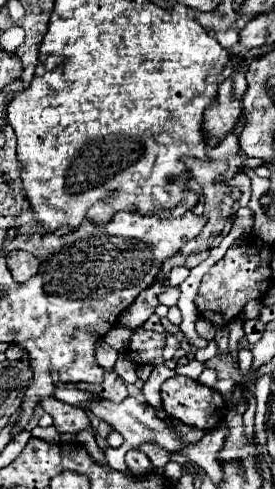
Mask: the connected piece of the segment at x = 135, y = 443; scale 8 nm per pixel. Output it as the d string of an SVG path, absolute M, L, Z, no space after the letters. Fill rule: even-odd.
M127 397L123 403L111 403L111 401L97 401L97 403L91 403L91 405L83 405L83 407L89 407L99 419L105 419L115 431L119 431L123 435L123 445L119 448L107 447L104 451L106 460L111 468L117 469L122 473L131 473L130 469L125 464L125 455L129 449L137 448L143 443L153 443L153 445L159 445L163 447L165 451L169 453L179 453L183 449L183 439L177 435L177 431L173 431L163 419L157 417L155 409L147 403L141 403L133 397Z

